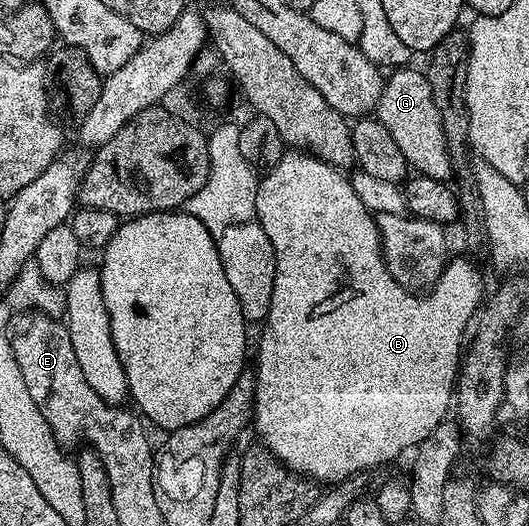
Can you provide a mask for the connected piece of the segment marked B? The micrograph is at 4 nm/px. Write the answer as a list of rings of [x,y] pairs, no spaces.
[[[286,153],[274,167],[268,168],[269,175],[260,180],[257,185],[256,222],[271,237],[271,245],[275,249],[277,272],[275,273],[275,289],[271,293],[271,309],[267,313],[261,335],[261,344],[257,347],[257,367],[255,374],[255,401],[251,412],[251,423],[261,434],[260,442],[290,471],[306,476],[325,485],[336,485],[344,480],[360,476],[360,471],[369,471],[380,463],[389,463],[397,459],[405,450],[416,448],[436,426],[447,419],[451,404],[455,399],[455,384],[457,373],[463,358],[463,343],[465,326],[470,326],[471,320],[478,314],[483,300],[486,298],[485,279],[481,271],[469,259],[448,260],[445,271],[437,279],[433,288],[420,298],[414,292],[408,291],[391,273],[381,256],[381,234],[377,228],[376,218],[355,197],[350,176],[344,170],[324,163],[308,153]]]

